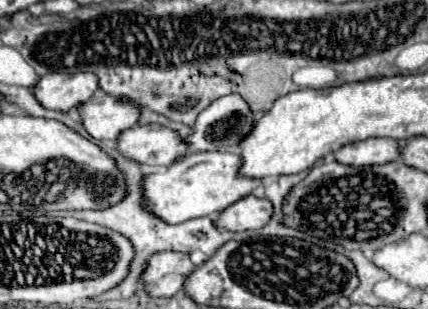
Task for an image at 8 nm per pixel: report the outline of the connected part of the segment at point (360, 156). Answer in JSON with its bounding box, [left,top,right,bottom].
[335,139,401,167]

